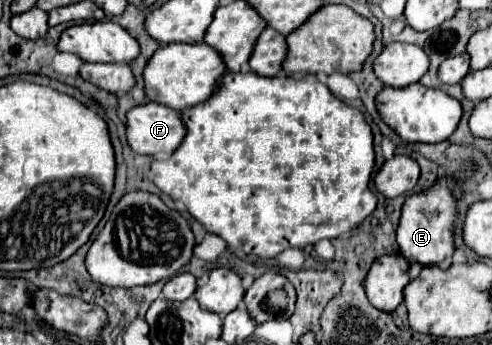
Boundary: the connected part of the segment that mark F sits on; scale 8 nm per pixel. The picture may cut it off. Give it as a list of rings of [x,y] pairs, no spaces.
[[[148,101],[126,113],[126,141],[136,155],[172,155],[182,139],[180,113],[166,105]]]

